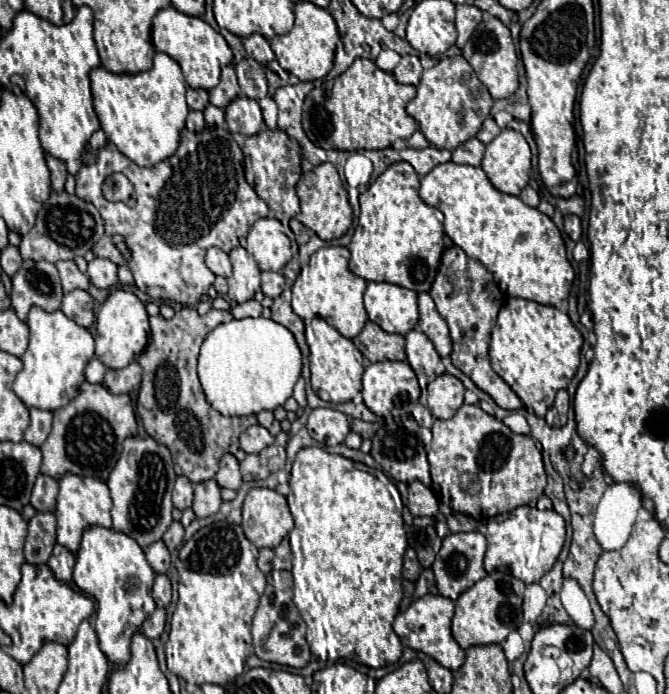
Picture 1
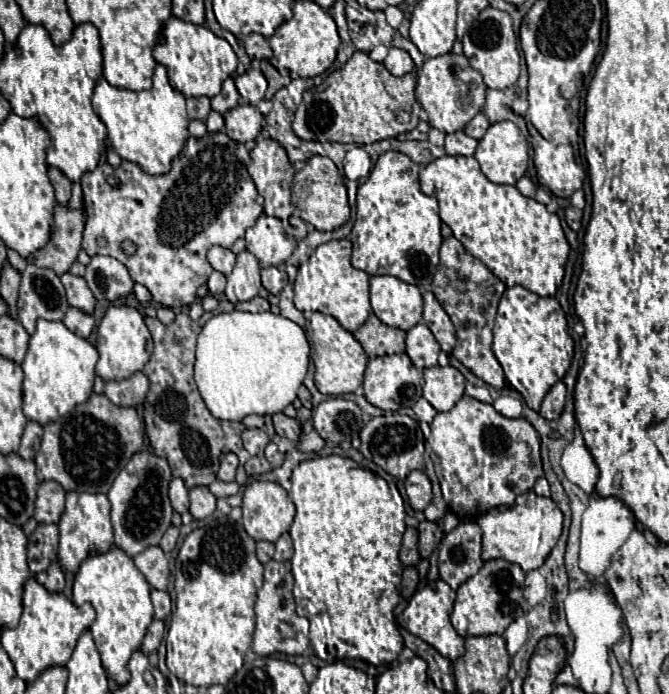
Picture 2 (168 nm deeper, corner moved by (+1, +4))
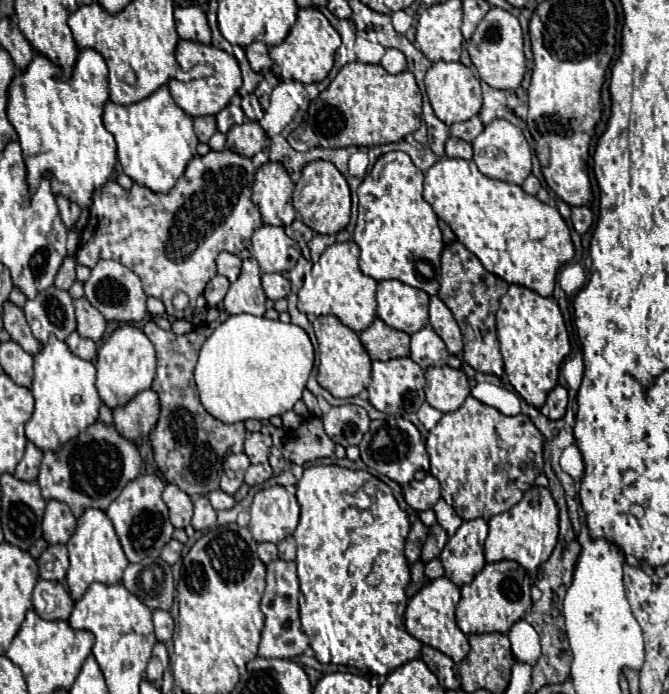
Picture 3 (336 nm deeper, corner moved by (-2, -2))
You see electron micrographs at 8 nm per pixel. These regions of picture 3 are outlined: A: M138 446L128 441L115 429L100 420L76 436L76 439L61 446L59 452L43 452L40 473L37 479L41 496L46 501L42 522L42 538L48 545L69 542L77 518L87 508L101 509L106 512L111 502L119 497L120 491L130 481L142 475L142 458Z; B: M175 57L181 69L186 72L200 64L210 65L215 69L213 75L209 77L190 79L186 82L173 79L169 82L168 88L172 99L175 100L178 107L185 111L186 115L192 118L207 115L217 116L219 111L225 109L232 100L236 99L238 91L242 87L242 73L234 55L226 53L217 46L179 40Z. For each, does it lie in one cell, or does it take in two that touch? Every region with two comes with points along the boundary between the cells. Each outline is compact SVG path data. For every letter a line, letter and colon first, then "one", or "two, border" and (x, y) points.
A: two, border (46, 502), (49, 499), (60, 500), (76, 518)
B: one

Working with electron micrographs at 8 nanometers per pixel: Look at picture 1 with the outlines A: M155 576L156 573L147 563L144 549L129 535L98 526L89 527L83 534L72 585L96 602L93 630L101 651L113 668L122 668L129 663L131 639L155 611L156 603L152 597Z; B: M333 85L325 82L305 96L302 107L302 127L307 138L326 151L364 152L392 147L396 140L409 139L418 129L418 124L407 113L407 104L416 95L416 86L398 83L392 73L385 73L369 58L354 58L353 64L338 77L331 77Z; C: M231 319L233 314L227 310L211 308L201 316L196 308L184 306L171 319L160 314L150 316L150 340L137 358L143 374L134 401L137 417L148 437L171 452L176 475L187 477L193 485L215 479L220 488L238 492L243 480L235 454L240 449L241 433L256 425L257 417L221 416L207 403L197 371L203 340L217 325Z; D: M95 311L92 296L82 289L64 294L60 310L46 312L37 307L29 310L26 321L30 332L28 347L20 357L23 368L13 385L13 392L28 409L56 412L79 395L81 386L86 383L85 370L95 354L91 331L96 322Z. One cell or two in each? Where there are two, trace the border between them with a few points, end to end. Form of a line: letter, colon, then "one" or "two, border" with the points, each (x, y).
A: one
B: one
C: two, border (234, 456), (231, 453), (226, 453), (220, 459), (214, 478)
D: two, border (59, 310), (79, 325), (90, 330)

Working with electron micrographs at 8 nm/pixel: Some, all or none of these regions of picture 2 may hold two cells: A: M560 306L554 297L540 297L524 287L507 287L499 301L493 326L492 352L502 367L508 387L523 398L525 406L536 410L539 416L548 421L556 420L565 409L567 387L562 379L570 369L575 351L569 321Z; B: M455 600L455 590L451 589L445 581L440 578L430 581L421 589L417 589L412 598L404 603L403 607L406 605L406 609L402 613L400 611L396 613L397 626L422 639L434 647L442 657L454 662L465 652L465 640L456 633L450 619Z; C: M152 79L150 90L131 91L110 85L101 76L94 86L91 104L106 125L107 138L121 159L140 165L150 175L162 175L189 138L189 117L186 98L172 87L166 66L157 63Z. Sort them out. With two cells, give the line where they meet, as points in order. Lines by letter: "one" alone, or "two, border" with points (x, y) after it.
A: two, border (561, 381), (558, 380), (547, 391), (541, 400), (539, 411)
B: one
C: one

